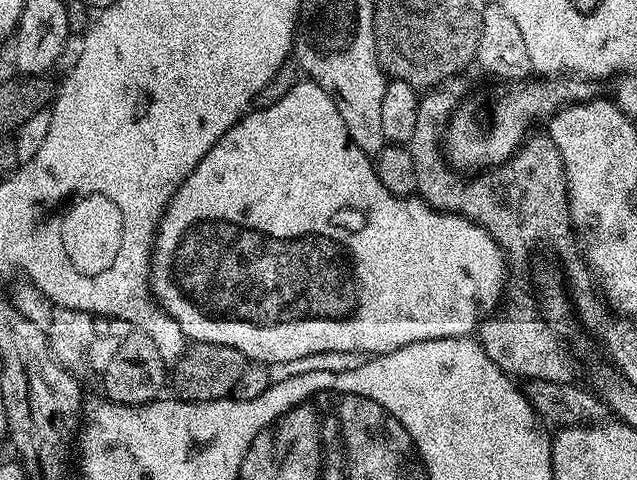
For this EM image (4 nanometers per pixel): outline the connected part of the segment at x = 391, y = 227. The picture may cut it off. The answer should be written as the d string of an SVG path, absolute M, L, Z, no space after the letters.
M300 79L296 85L290 87L290 91L282 96L273 106L265 109L256 109L244 114L237 121L234 127L230 127L230 131L226 131L226 135L222 135L222 139L218 139L218 143L214 143L214 147L210 147L210 151L206 151L206 155L197 165L191 166L188 171L188 177L180 186L176 188L176 192L172 194L172 198L168 200L165 206L163 216L158 221L158 236L155 238L150 254L150 268L146 273L146 281L152 284L151 296L160 300L159 308L163 310L169 317L176 321L178 327L183 331L185 338L189 342L205 341L206 343L222 343L234 347L238 351L242 351L249 362L263 363L269 367L278 363L286 363L294 359L302 359L310 355L318 355L319 353L332 352L363 352L372 355L389 353L395 349L406 347L410 343L425 341L430 338L450 337L453 335L468 335L477 328L478 316L476 317L476 300L480 297L480 292L487 287L491 281L501 280L502 270L505 268L503 254L500 253L497 246L493 243L493 239L482 226L475 225L469 221L467 217L453 215L450 213L441 213L433 211L423 200L398 200L390 190L380 182L380 176L376 174L376 166L373 158L367 153L363 153L357 145L352 144L352 140L348 138L348 132L344 126L342 115L336 106L336 98L320 85L315 79Z

